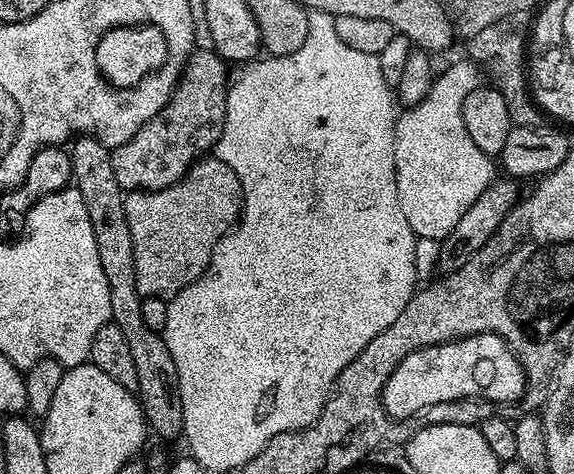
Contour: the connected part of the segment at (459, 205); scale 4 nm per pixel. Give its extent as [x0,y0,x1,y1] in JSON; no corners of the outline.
[394,57,496,241]

